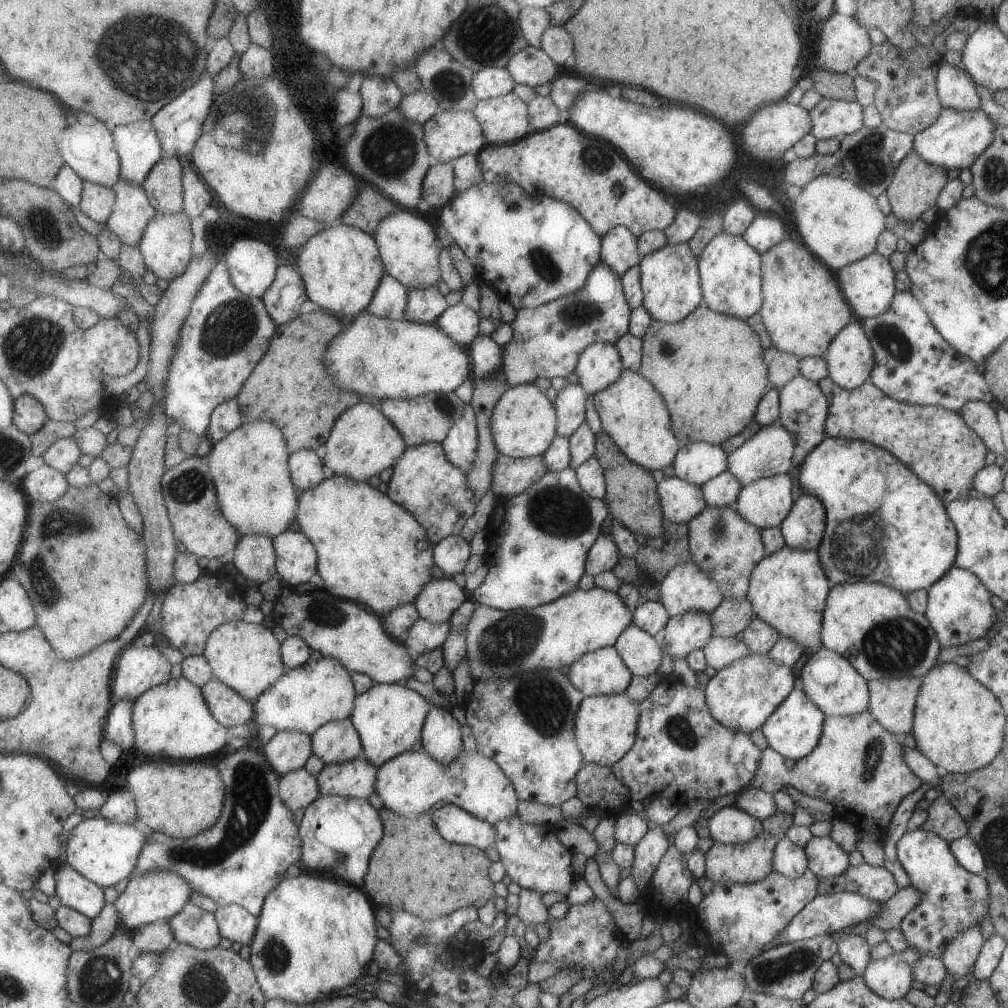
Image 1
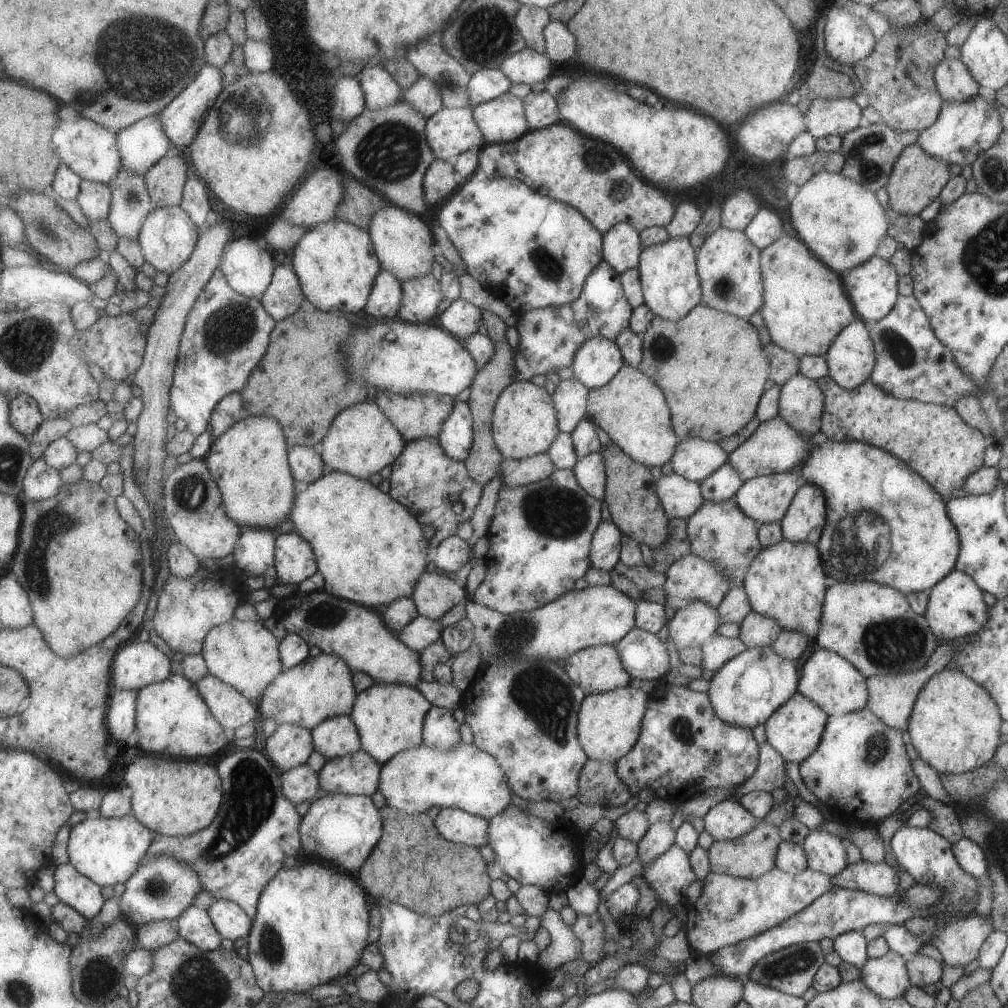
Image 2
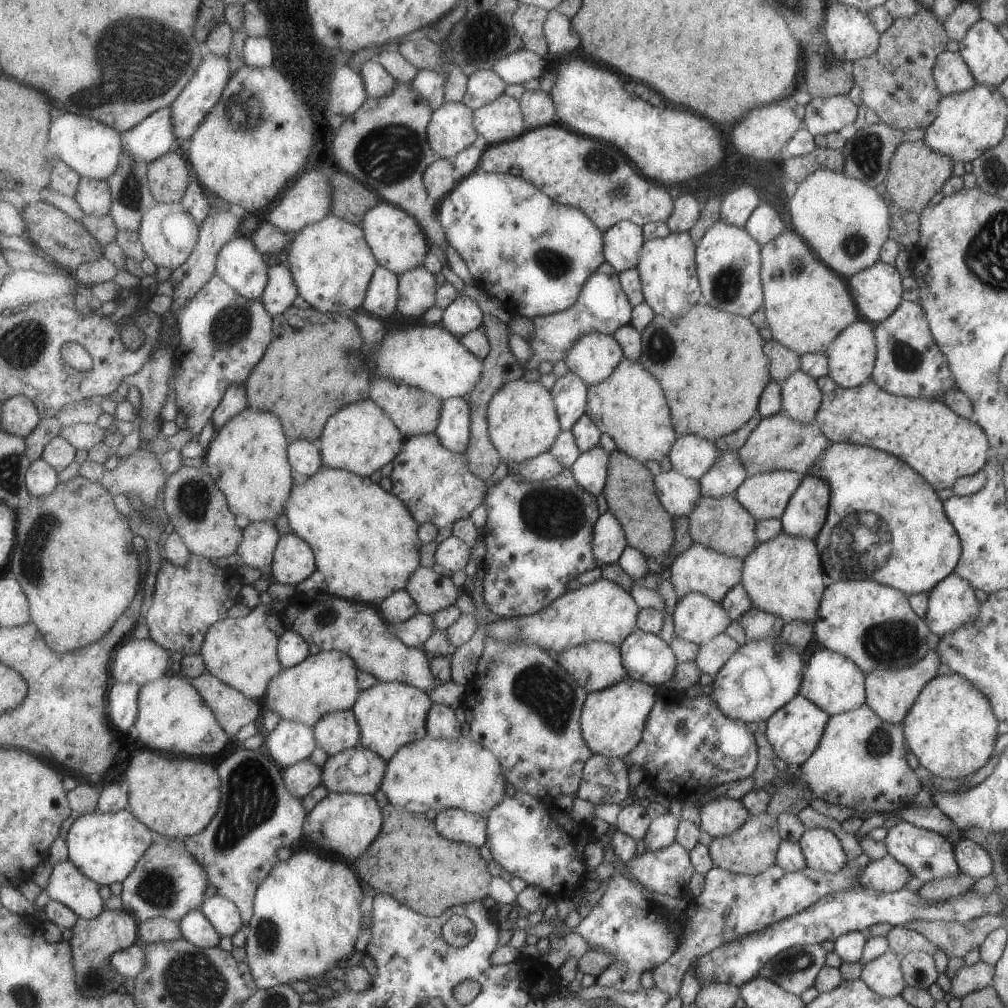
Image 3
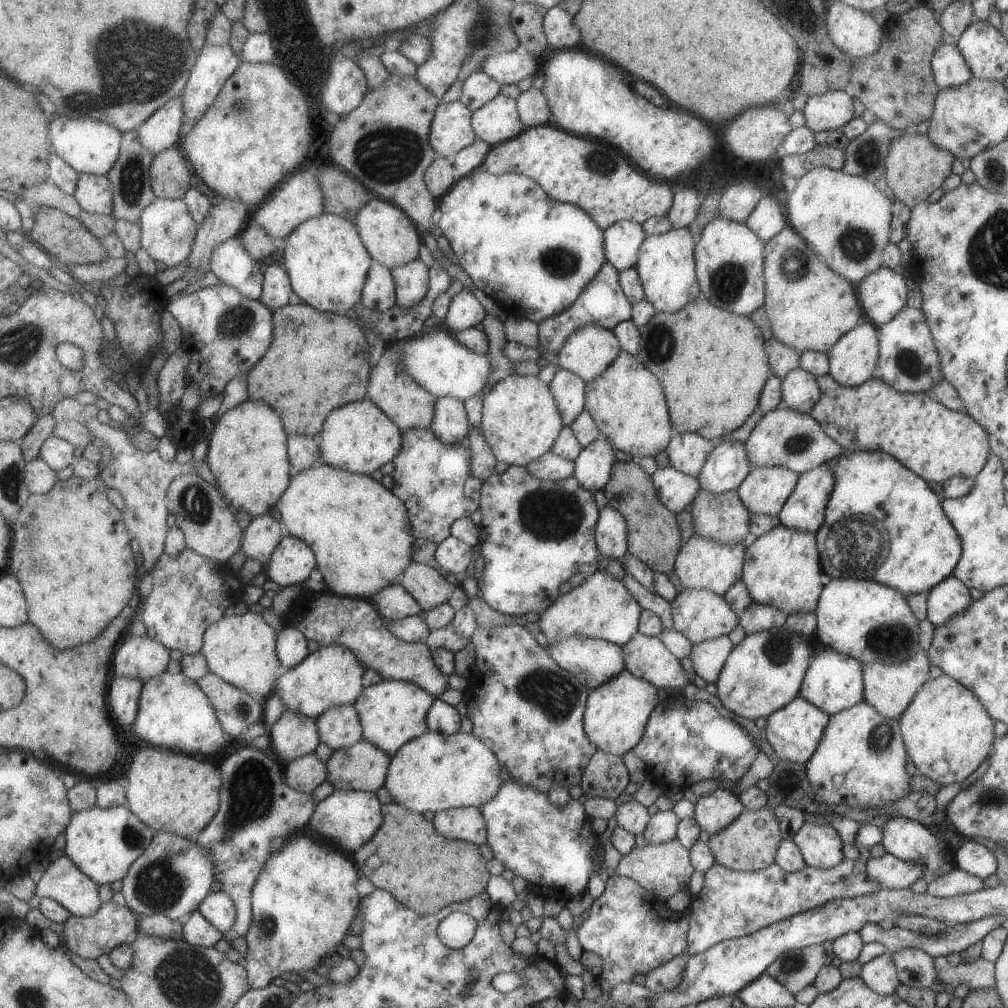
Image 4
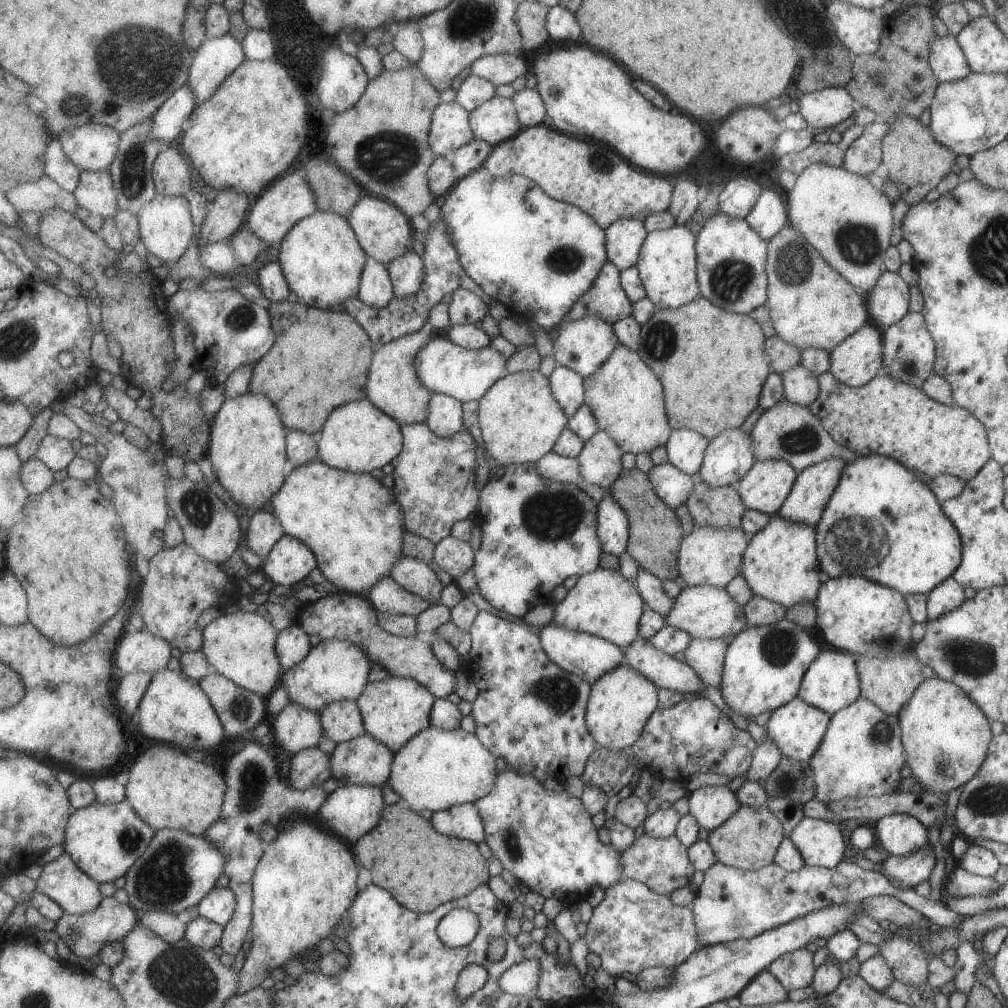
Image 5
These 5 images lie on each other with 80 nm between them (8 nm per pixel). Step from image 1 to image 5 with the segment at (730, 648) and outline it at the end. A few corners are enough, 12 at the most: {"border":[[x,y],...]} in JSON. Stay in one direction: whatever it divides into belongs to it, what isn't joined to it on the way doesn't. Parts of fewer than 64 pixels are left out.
{"border":[[690,639],[685,662],[705,686],[720,687],[727,645]]}

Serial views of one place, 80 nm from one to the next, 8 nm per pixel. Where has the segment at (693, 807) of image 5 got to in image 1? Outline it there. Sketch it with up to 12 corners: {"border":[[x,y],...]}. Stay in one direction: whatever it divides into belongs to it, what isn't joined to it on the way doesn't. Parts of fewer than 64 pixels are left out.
{"border":[[724,806],[707,821],[710,838],[749,843],[764,833],[761,821]]}

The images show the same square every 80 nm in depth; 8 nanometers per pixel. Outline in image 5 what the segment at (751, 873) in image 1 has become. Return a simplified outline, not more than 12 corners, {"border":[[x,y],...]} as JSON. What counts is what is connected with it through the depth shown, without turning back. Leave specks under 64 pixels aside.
{"border":[[740,805],[706,841],[717,862],[754,871],[784,838],[766,805]]}

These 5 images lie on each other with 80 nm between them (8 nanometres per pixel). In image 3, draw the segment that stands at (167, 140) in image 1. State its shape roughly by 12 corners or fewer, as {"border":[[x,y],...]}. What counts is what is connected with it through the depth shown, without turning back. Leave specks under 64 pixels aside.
{"border":[[206,51],[173,110],[190,140],[232,78],[229,56]]}

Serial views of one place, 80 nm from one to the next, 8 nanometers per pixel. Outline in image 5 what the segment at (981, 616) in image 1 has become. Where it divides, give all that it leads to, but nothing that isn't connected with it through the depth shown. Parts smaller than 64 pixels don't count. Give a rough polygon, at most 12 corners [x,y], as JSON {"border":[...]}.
{"border":[[948,576],[926,594],[927,620],[959,608],[964,587]]}

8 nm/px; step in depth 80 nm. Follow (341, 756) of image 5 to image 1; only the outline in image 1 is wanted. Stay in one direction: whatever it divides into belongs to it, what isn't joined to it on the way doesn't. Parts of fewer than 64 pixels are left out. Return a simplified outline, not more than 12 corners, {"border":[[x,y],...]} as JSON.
{"border":[[359,756],[327,764],[322,795],[376,793],[379,767]]}

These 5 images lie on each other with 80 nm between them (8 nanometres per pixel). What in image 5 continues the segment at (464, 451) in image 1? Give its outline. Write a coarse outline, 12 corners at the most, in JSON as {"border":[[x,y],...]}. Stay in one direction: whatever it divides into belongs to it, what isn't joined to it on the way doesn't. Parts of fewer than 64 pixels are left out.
{"border":[[433,393],[427,423],[451,438],[467,431],[463,402]]}

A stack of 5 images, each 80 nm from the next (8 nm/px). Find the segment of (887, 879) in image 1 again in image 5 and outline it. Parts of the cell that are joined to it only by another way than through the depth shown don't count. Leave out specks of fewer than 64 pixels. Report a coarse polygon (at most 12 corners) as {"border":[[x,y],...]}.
{"border":[[928,844],[903,856],[888,855],[880,872],[894,887],[927,881],[935,857]]}

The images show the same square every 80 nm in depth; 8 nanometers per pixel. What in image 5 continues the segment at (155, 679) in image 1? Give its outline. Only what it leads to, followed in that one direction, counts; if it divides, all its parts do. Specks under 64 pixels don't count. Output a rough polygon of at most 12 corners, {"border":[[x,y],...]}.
{"border":[[147,628],[127,632],[117,666],[127,673],[159,673],[172,646]]}

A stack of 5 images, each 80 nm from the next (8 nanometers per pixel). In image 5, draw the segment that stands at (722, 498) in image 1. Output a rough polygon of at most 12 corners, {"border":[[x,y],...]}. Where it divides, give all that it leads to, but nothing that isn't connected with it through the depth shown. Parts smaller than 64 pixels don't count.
{"border":[[727,429],[708,442],[695,479],[735,486],[756,461],[748,434]]}

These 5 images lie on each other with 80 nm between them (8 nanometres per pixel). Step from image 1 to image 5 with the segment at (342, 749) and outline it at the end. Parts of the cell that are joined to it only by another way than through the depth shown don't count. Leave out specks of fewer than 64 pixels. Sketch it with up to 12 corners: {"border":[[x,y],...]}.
{"border":[[358,701],[322,710],[324,736],[335,745],[367,733]]}

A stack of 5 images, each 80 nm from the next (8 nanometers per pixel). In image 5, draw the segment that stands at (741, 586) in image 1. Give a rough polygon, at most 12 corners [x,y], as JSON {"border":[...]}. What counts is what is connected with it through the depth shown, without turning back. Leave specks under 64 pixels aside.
{"border":[[697,479],[685,504],[695,526],[740,528],[746,509],[734,486]]}

